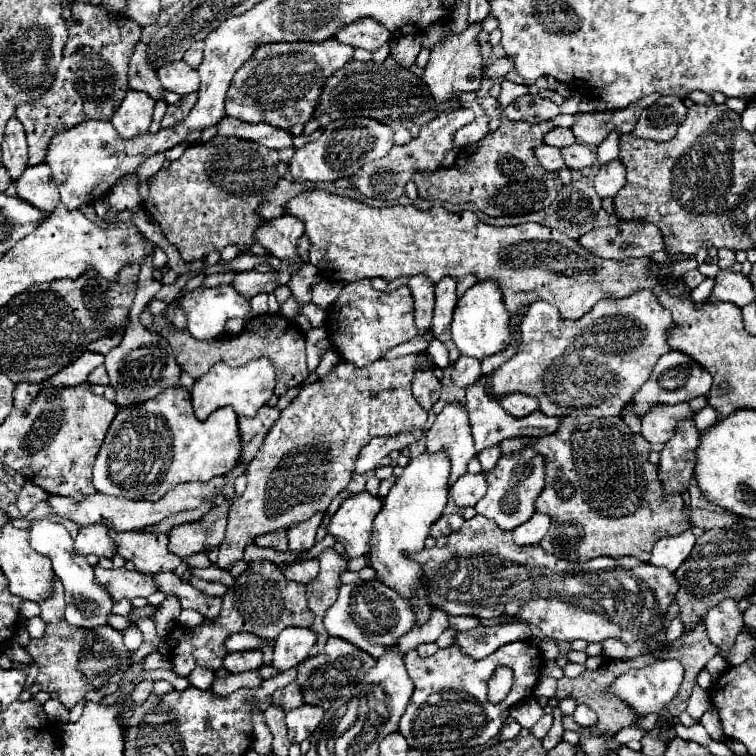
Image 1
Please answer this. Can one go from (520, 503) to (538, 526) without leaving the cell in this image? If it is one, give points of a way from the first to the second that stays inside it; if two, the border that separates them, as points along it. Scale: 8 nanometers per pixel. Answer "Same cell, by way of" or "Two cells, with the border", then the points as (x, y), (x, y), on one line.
Two cells, with the border (513, 531), (514, 528), (517, 528), (518, 526), (524, 524), (524, 522), (527, 522), (535, 513)

